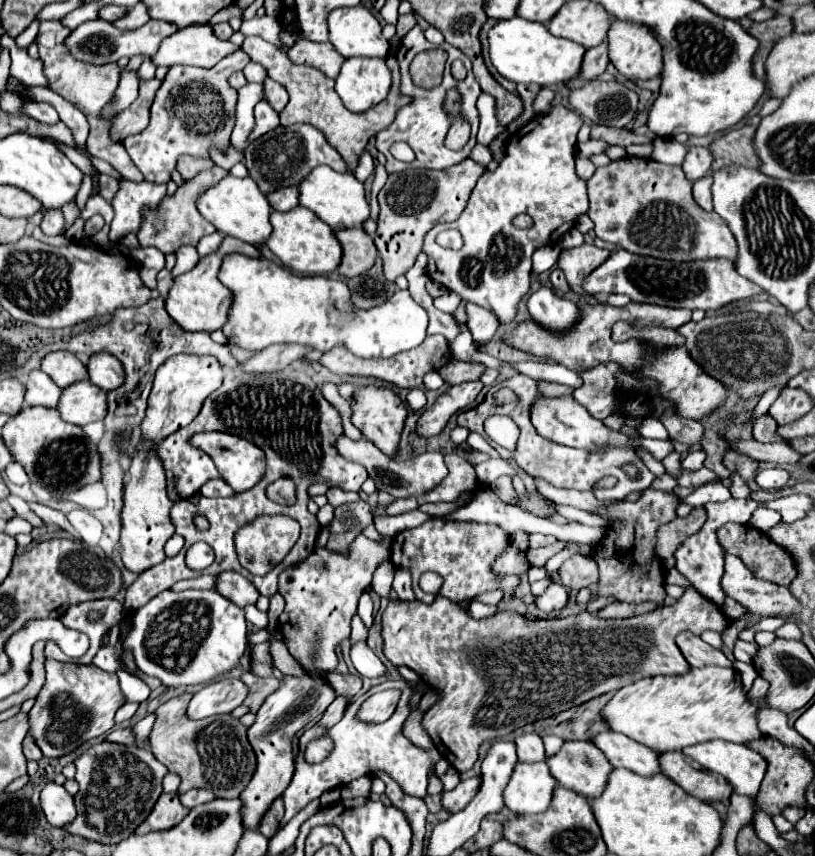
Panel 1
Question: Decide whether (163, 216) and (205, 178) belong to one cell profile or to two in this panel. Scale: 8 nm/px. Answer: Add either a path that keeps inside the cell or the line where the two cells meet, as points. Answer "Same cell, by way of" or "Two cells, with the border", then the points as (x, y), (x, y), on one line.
Same cell, by way of (182, 200)

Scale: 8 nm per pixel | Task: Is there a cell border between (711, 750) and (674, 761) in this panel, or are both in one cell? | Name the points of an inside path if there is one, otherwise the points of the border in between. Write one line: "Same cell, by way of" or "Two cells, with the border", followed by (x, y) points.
Two cells, with the border (682, 750), (684, 755), (697, 761), (704, 769), (724, 776), (725, 780), (728, 780), (729, 784), (733, 785), (733, 794)

